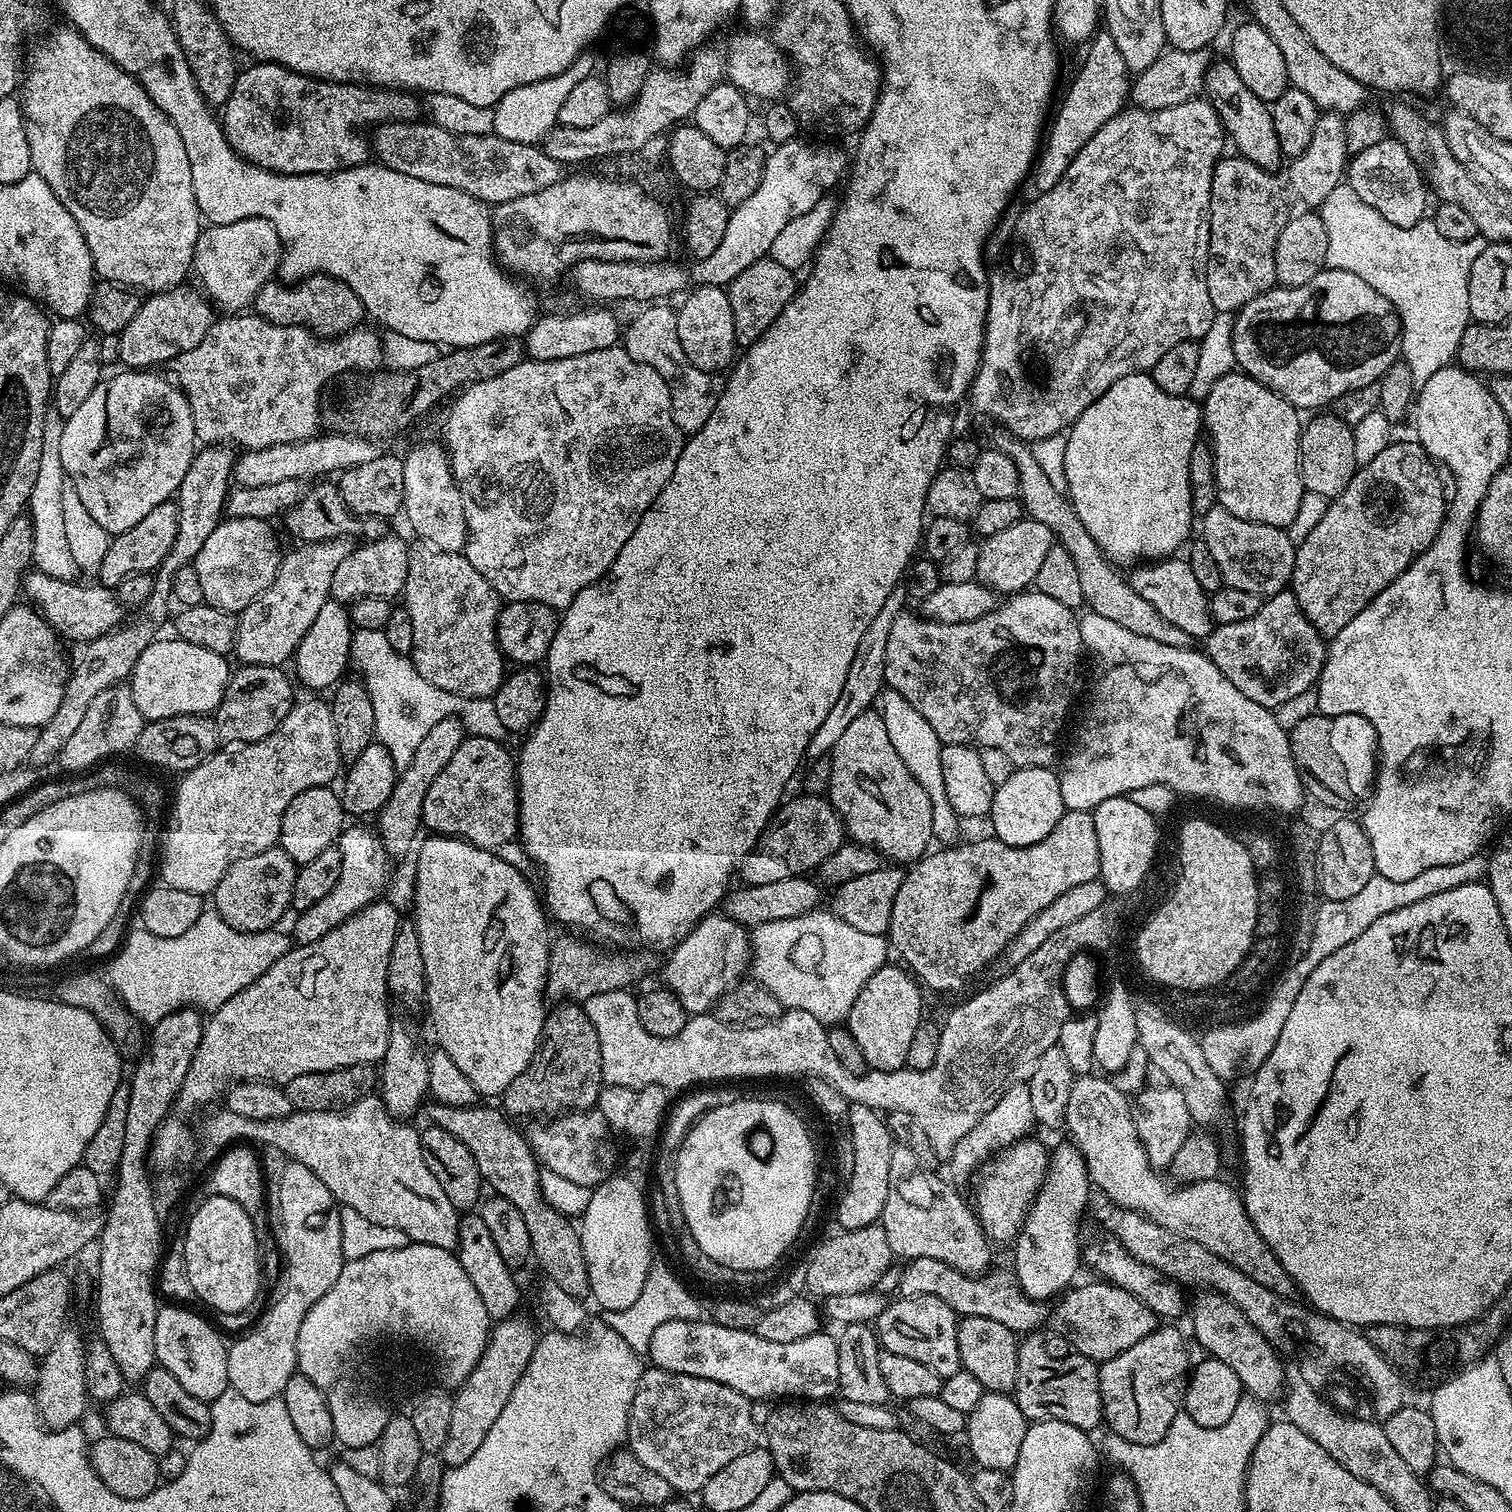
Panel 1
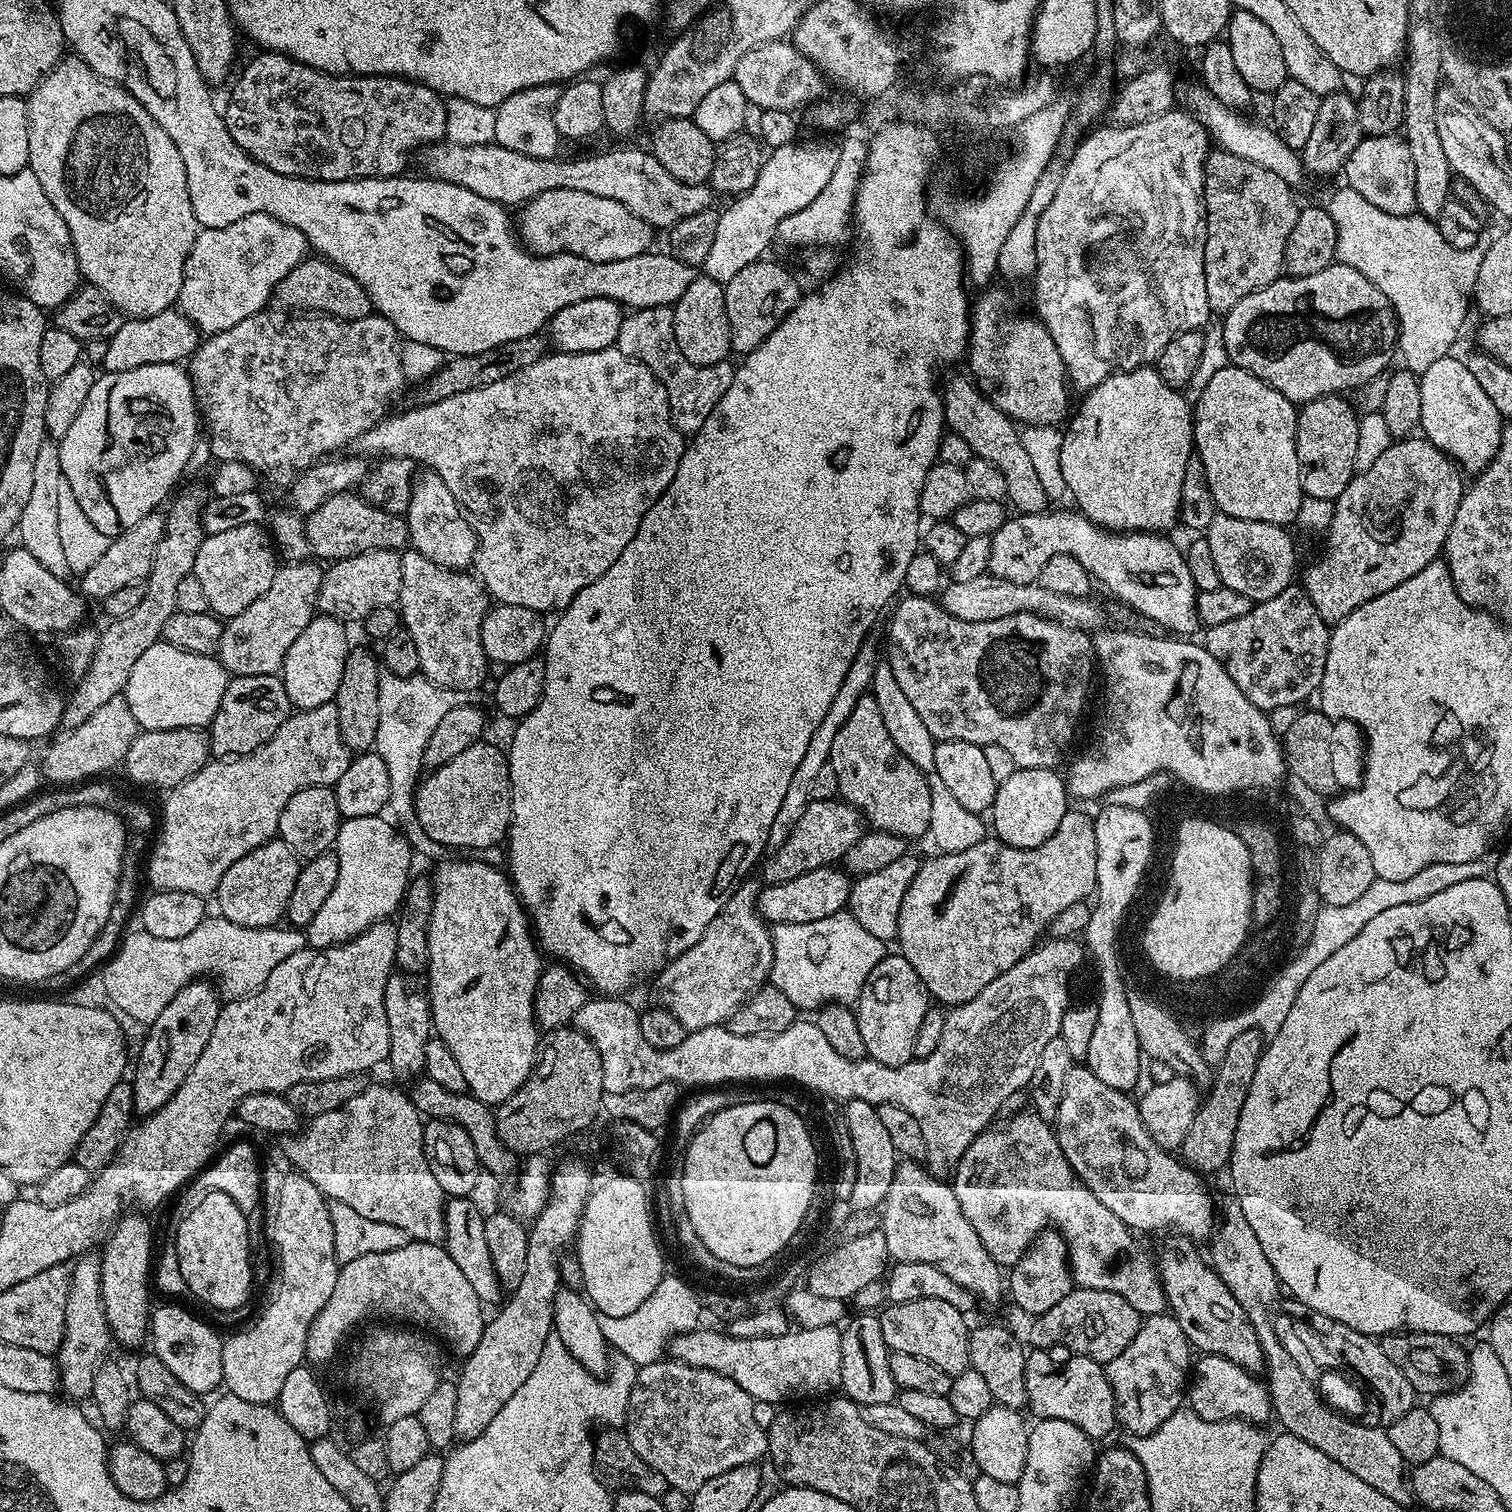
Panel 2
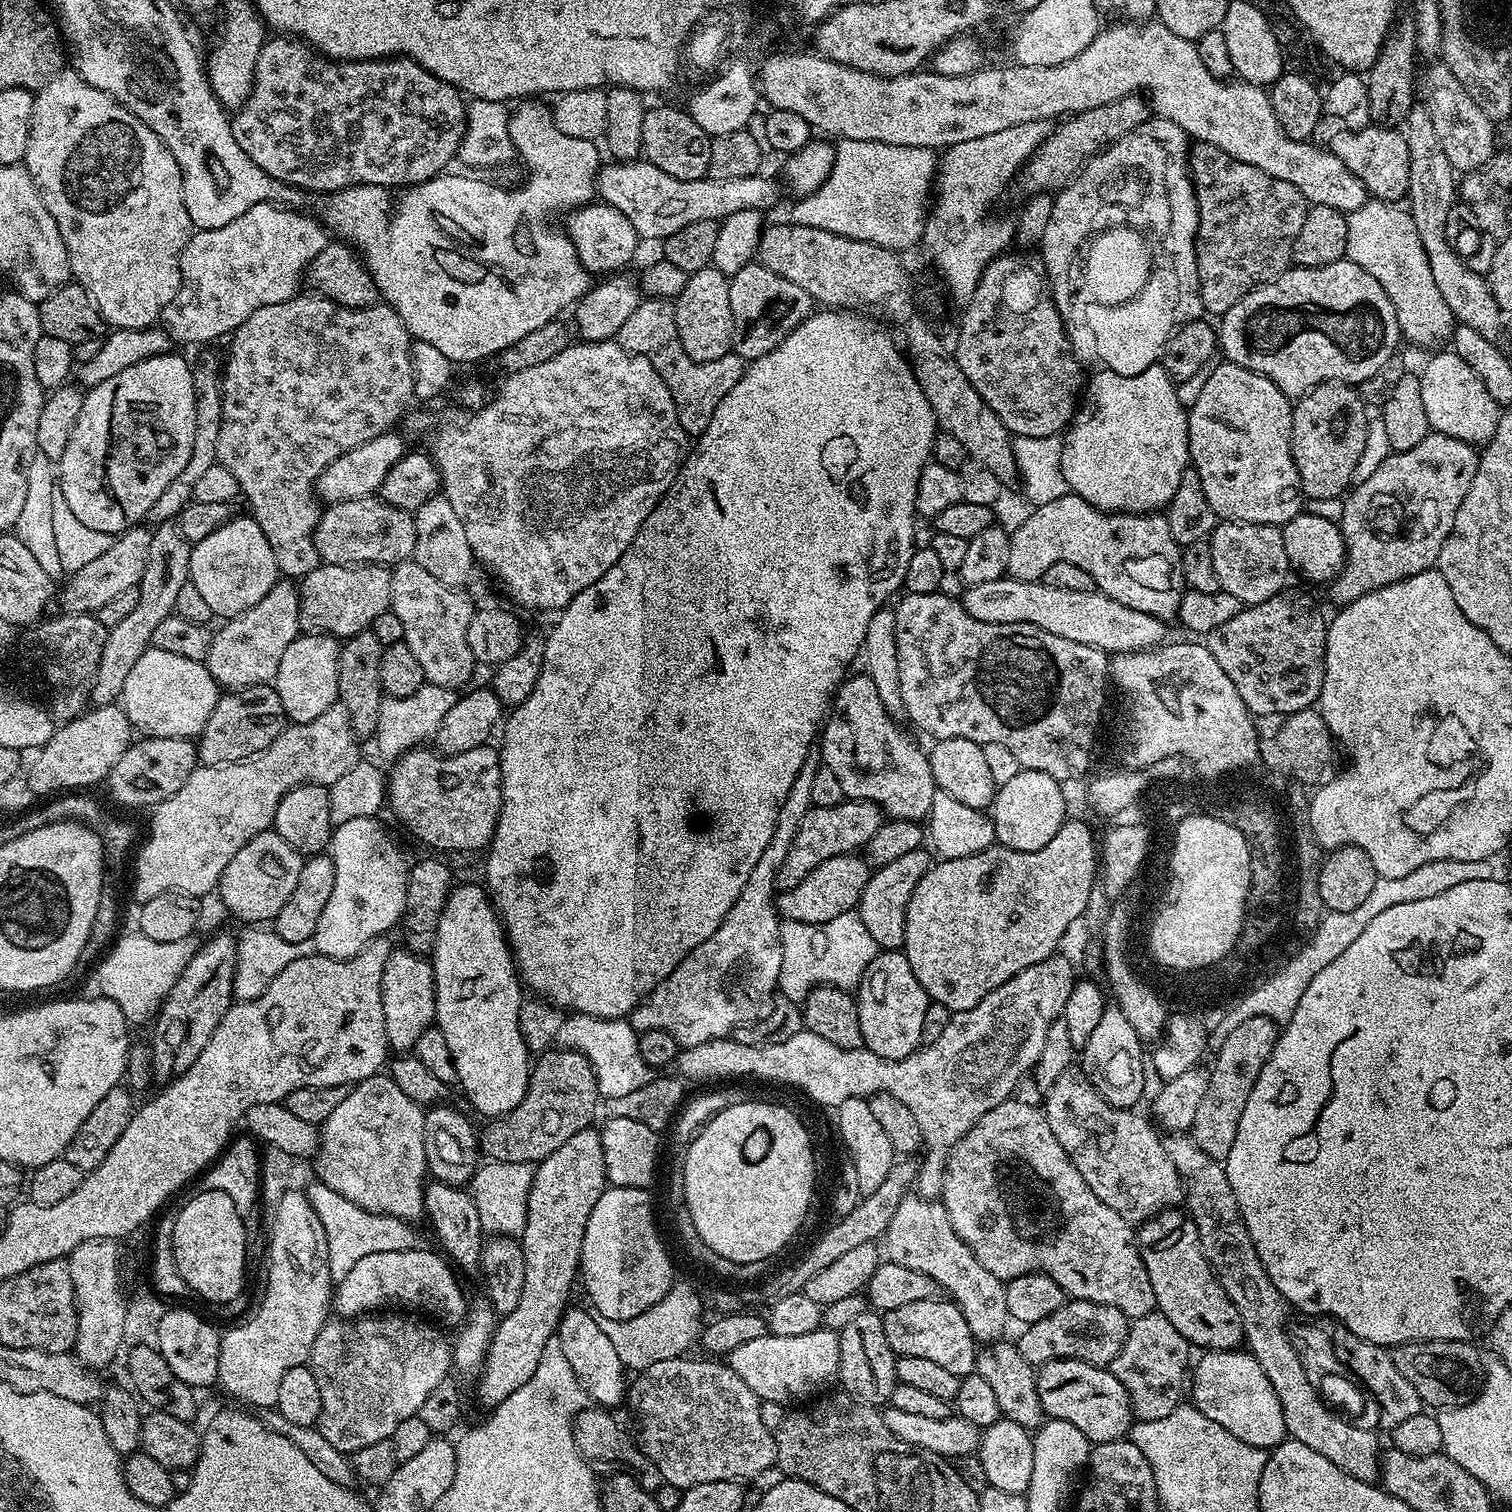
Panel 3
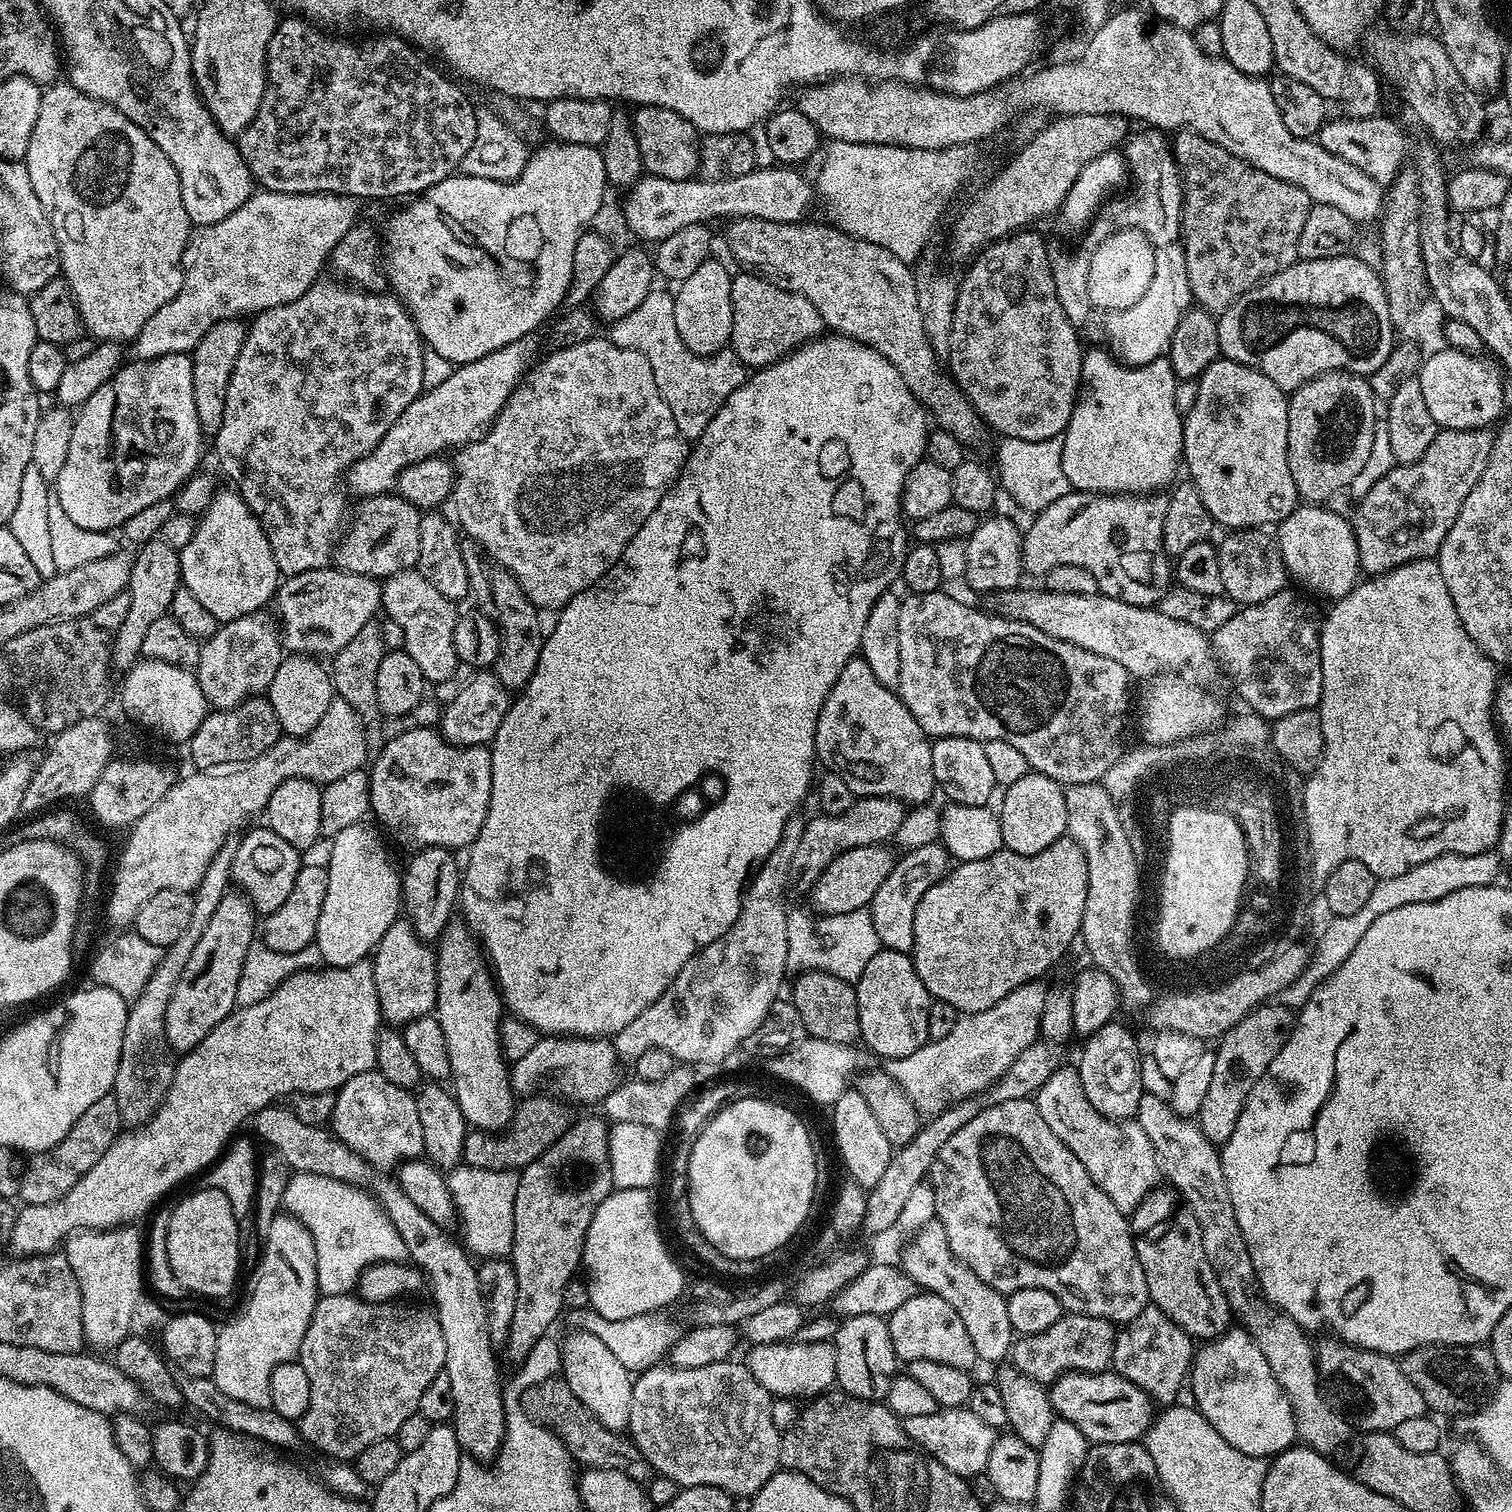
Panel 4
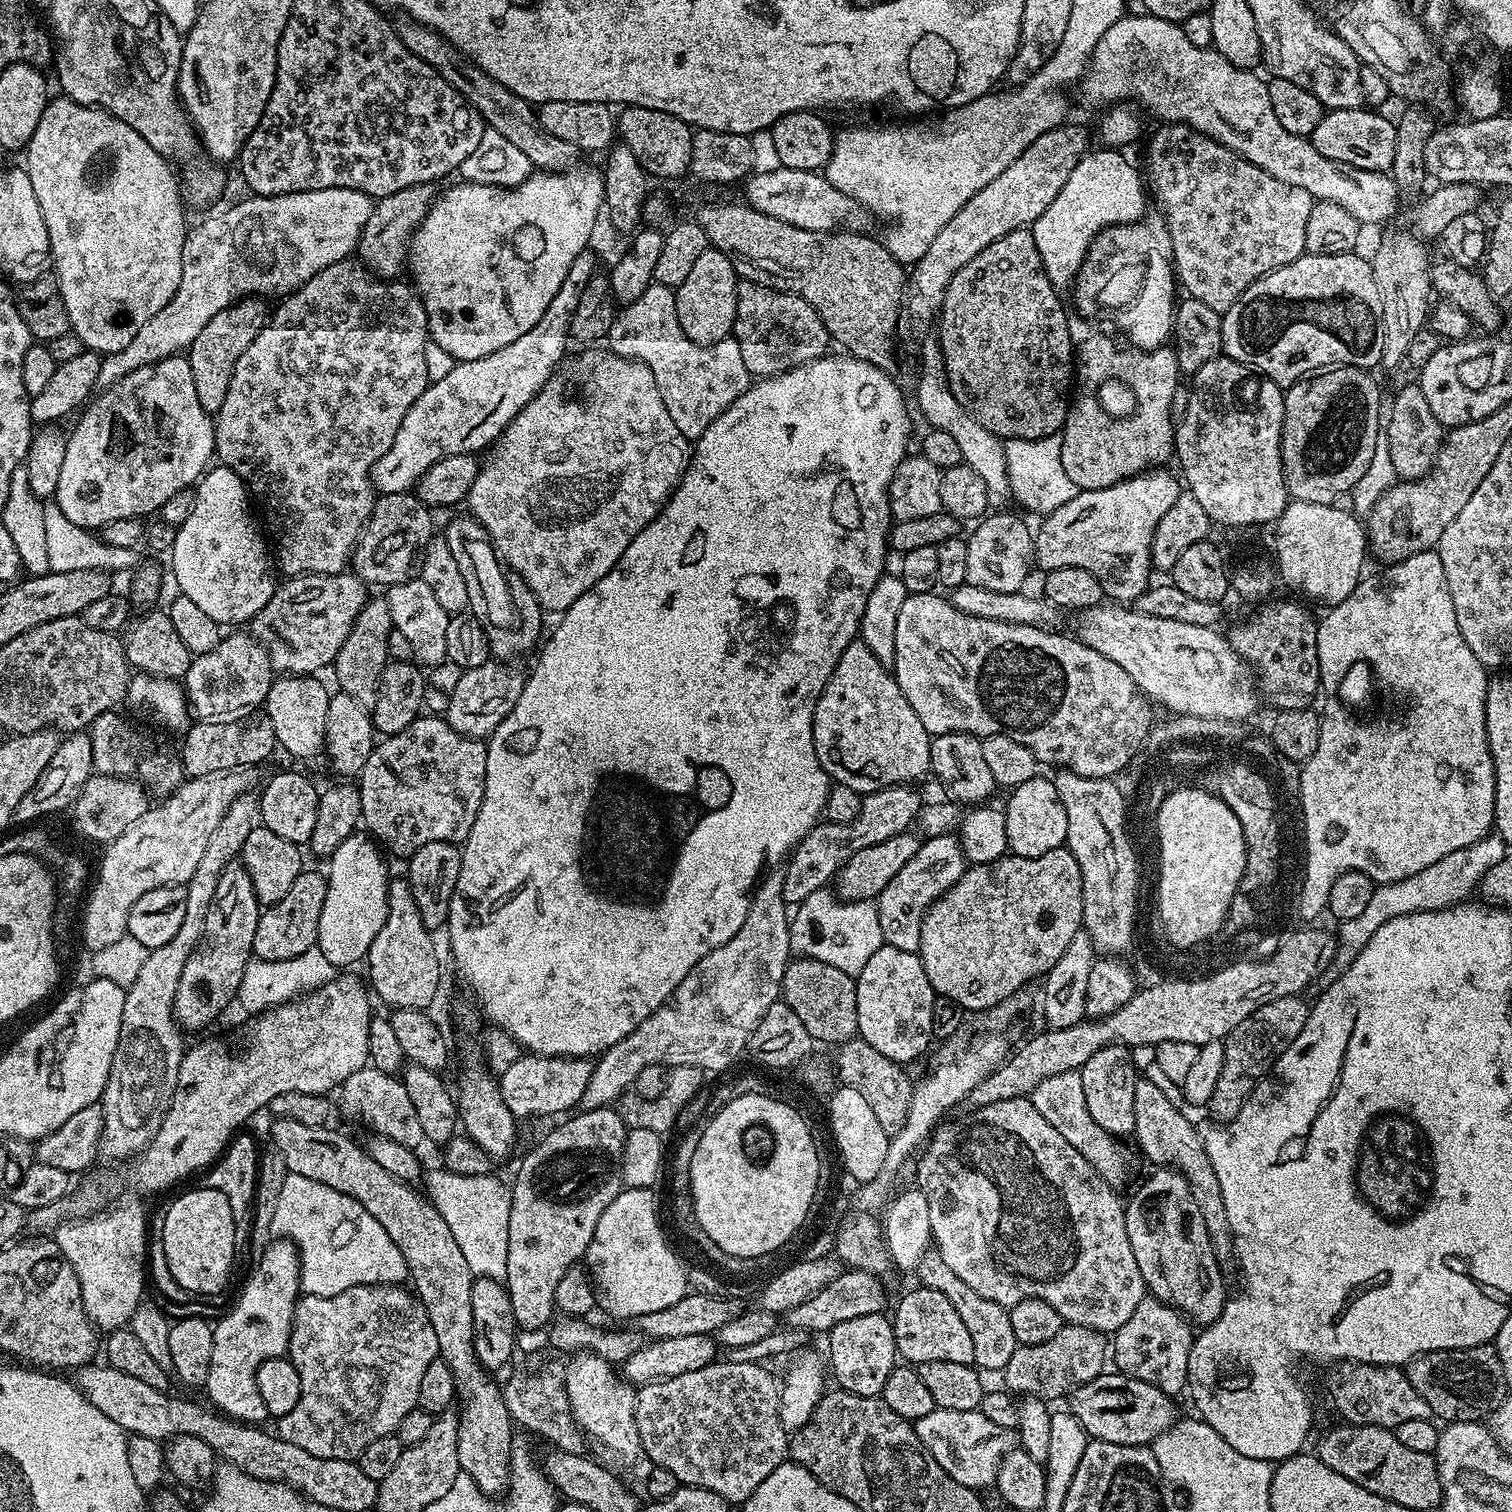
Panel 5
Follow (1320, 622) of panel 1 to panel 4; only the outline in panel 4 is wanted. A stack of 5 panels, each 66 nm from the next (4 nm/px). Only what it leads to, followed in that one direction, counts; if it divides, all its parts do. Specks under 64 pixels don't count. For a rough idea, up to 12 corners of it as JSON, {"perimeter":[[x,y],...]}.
{"perimeter":[[1491,427],[1440,428],[1350,517],[1361,569],[1435,557]]}

